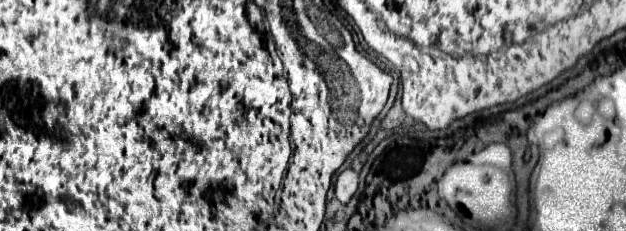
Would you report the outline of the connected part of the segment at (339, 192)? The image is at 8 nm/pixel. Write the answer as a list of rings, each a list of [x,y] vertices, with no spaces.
[[[344,170],[342,174],[338,174],[338,180],[336,180],[336,198],[342,202],[342,204],[348,204],[350,198],[354,196],[358,188],[358,174],[354,170]]]

